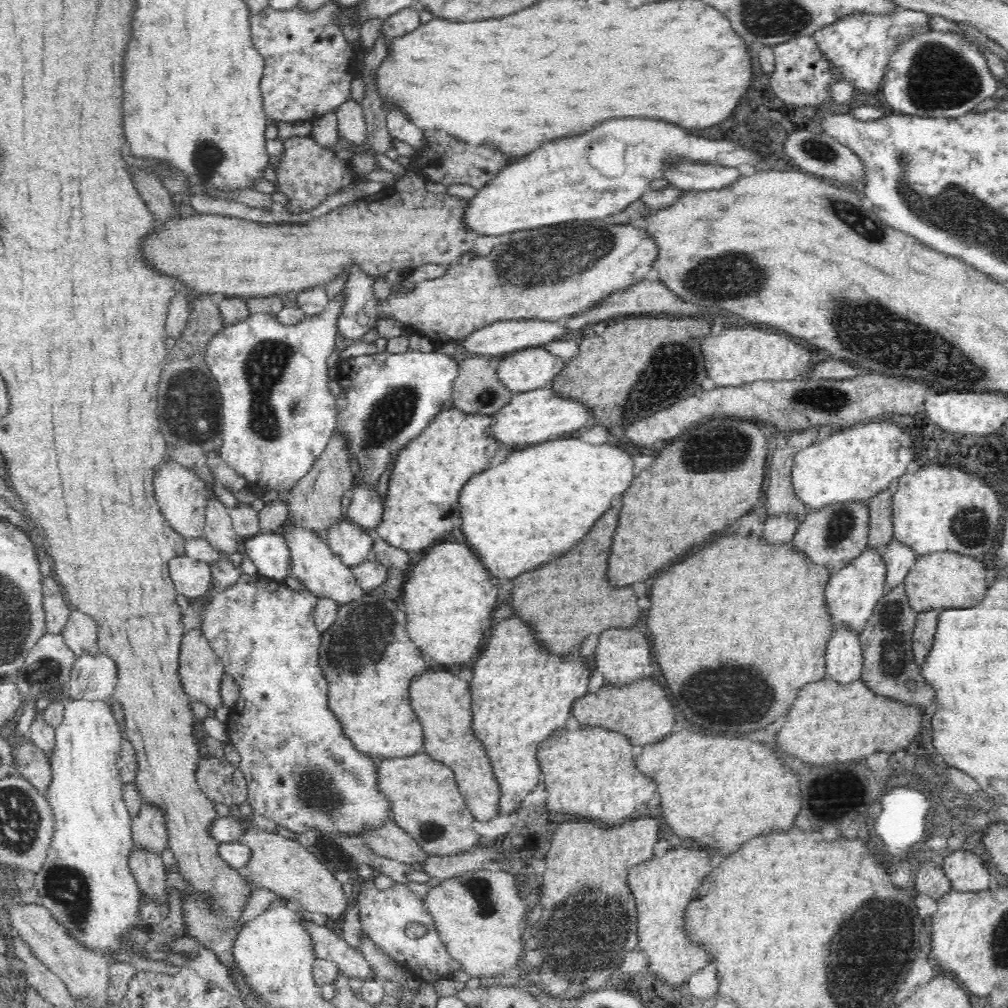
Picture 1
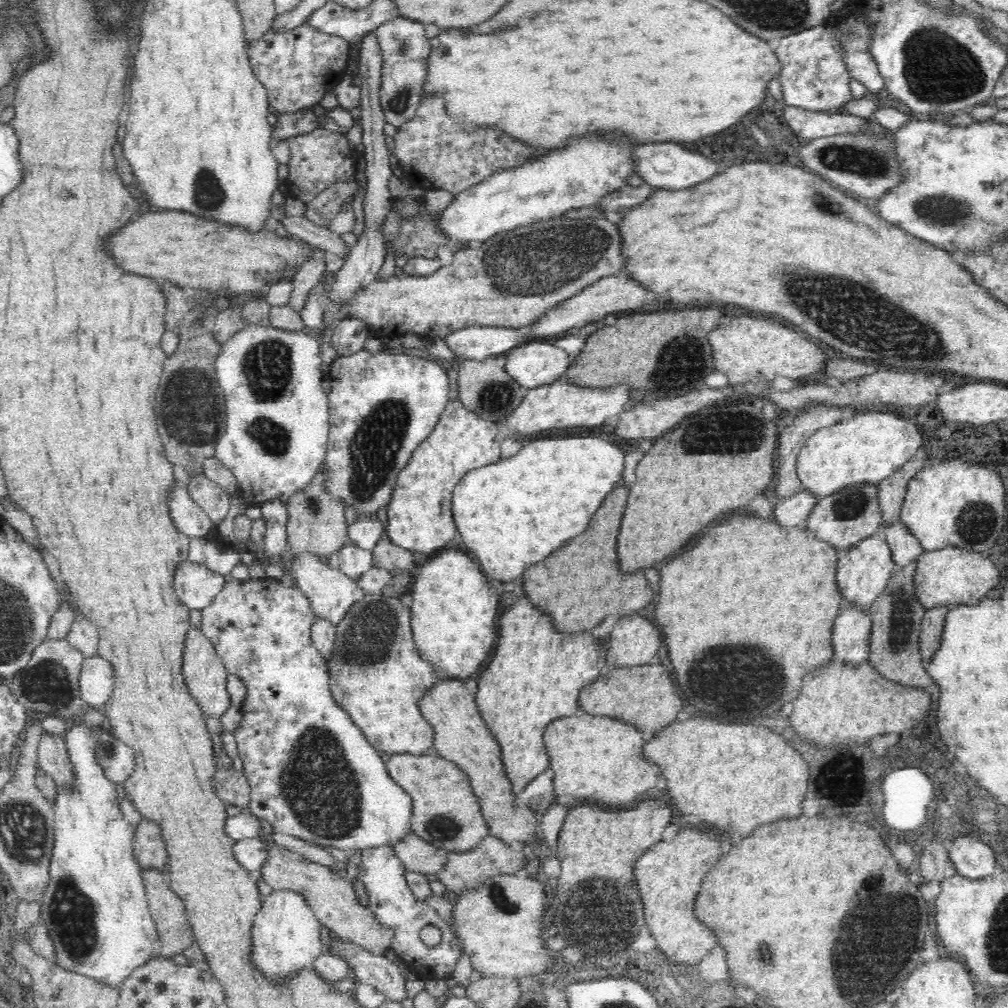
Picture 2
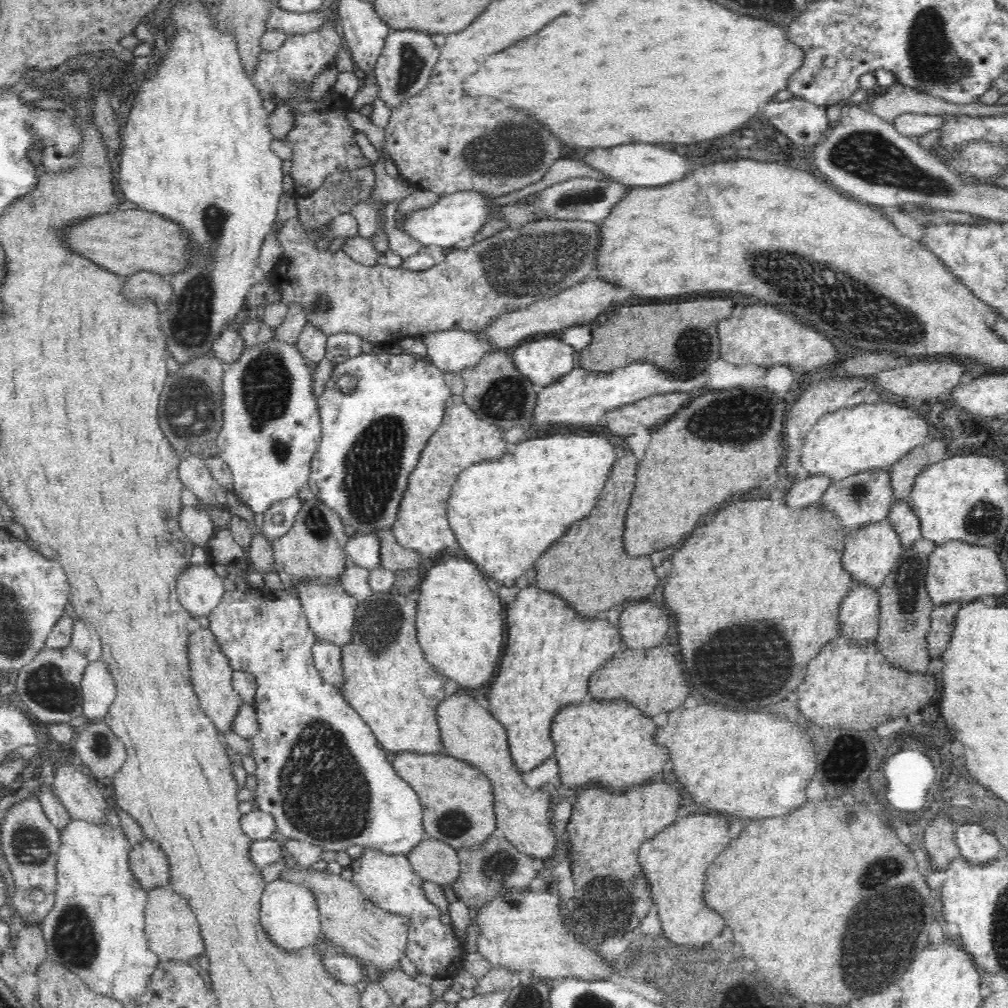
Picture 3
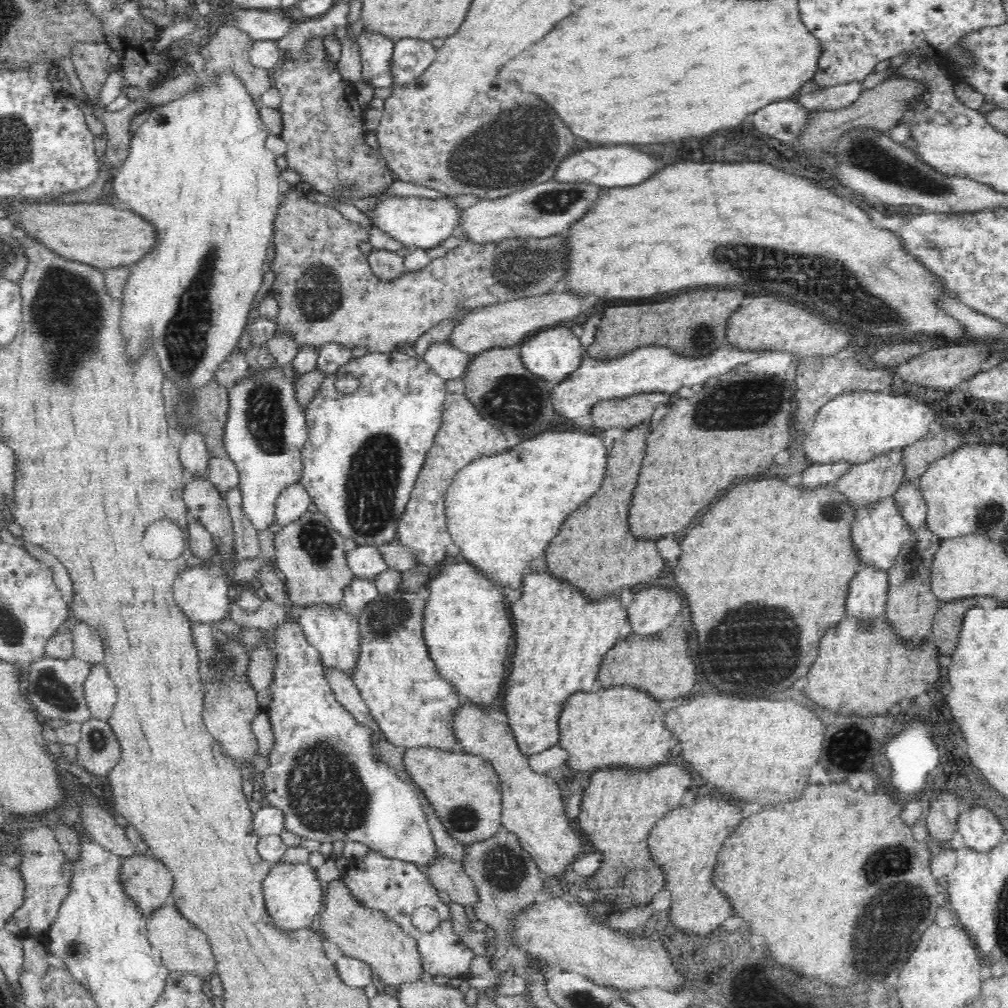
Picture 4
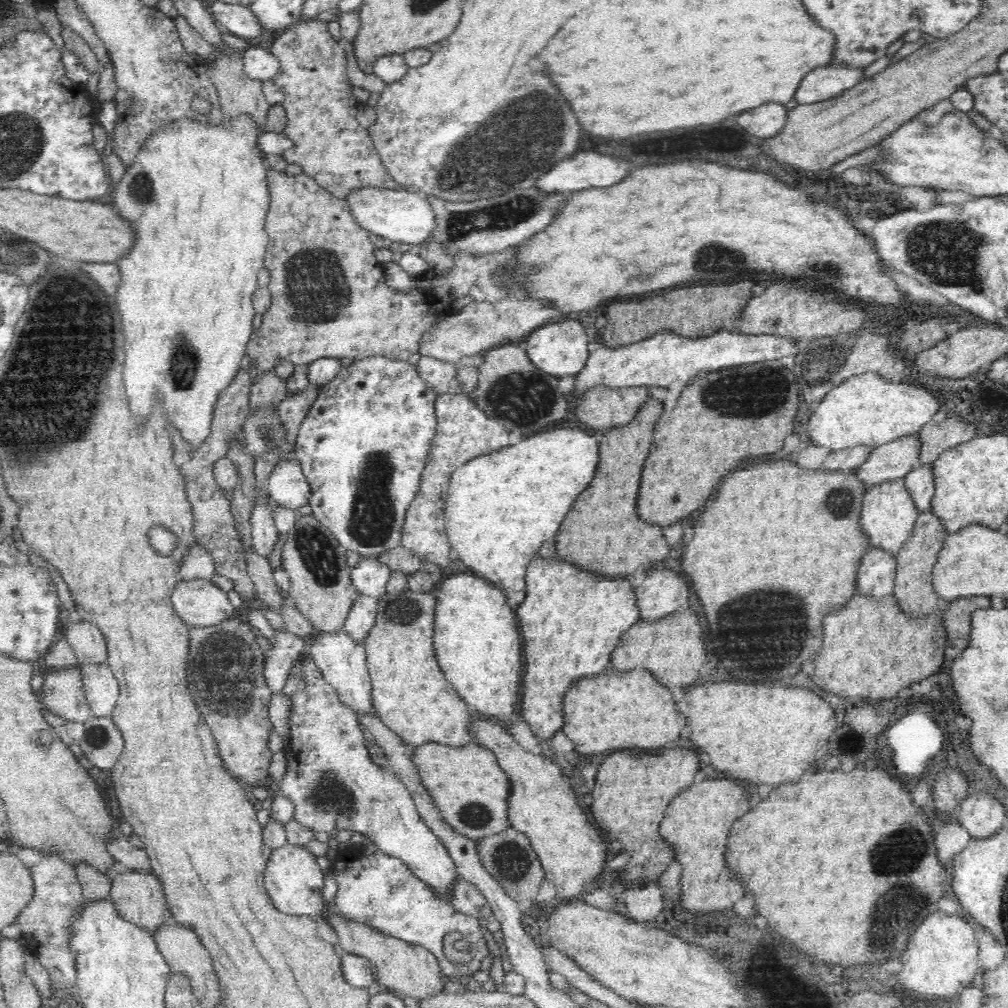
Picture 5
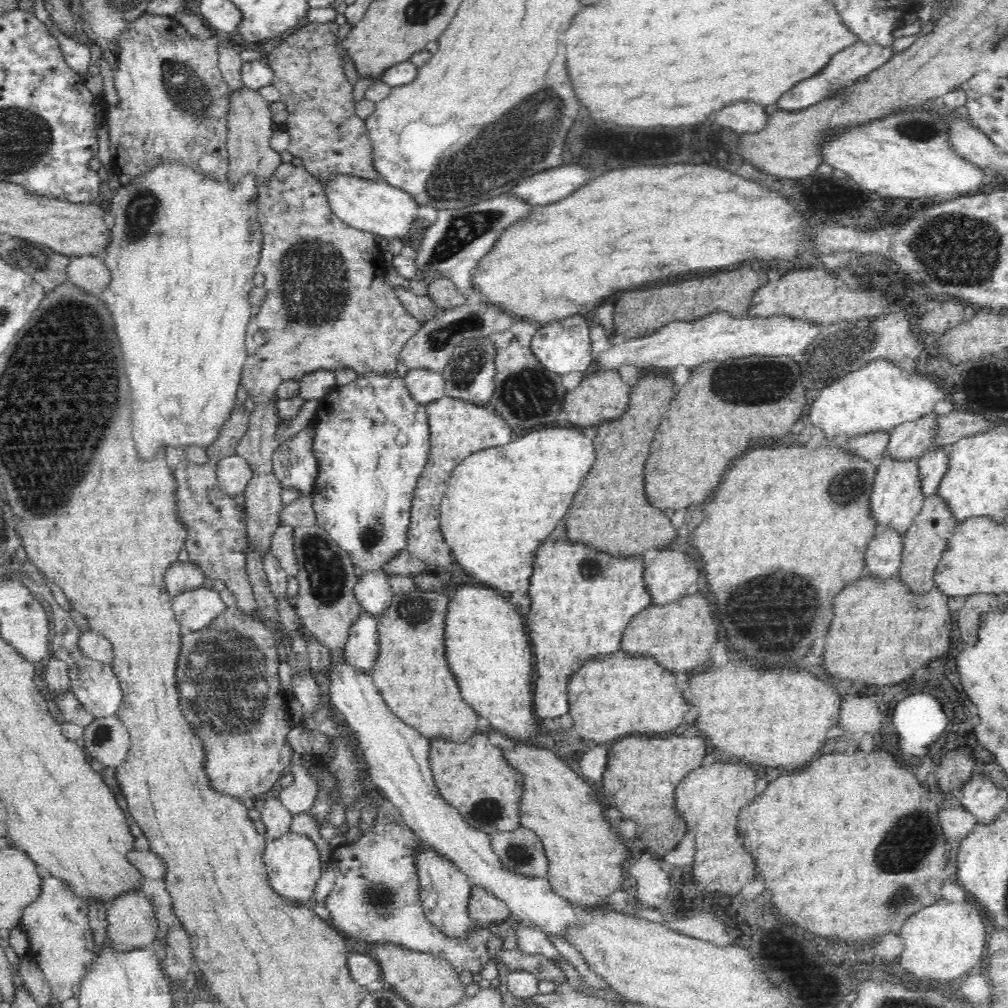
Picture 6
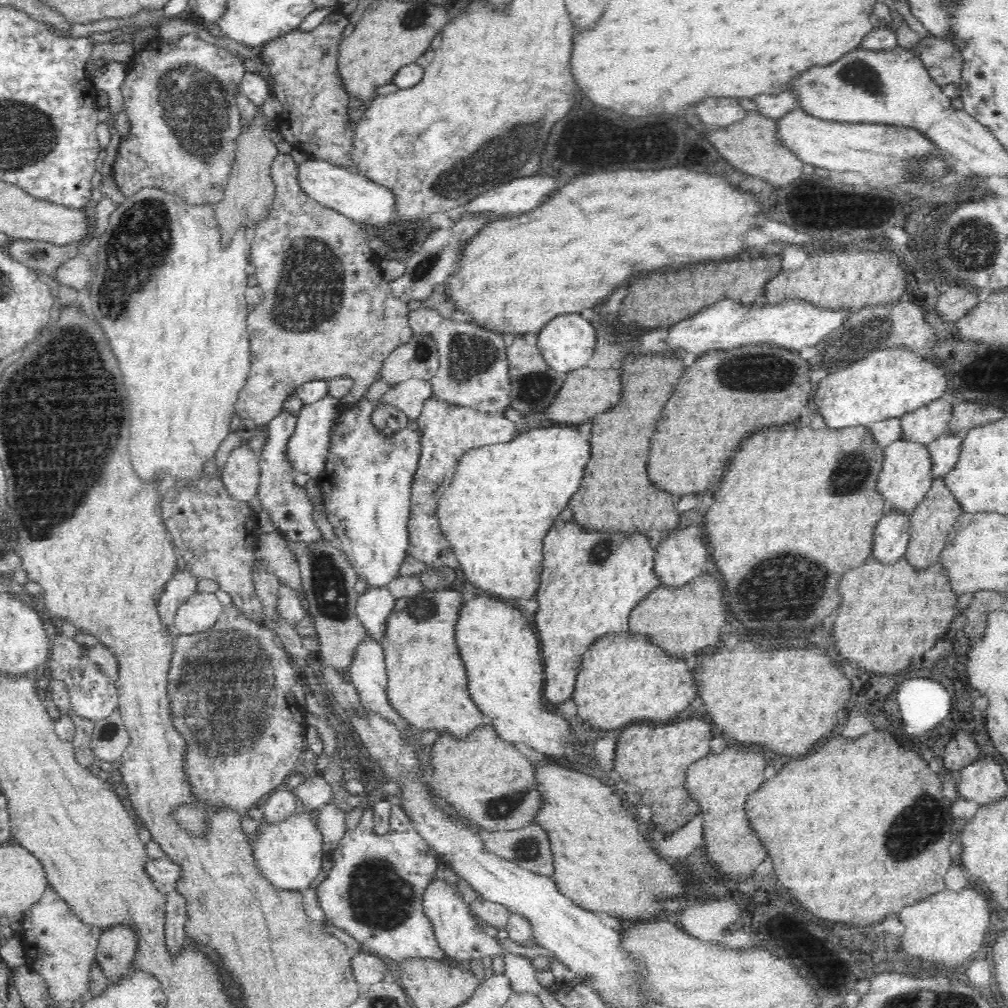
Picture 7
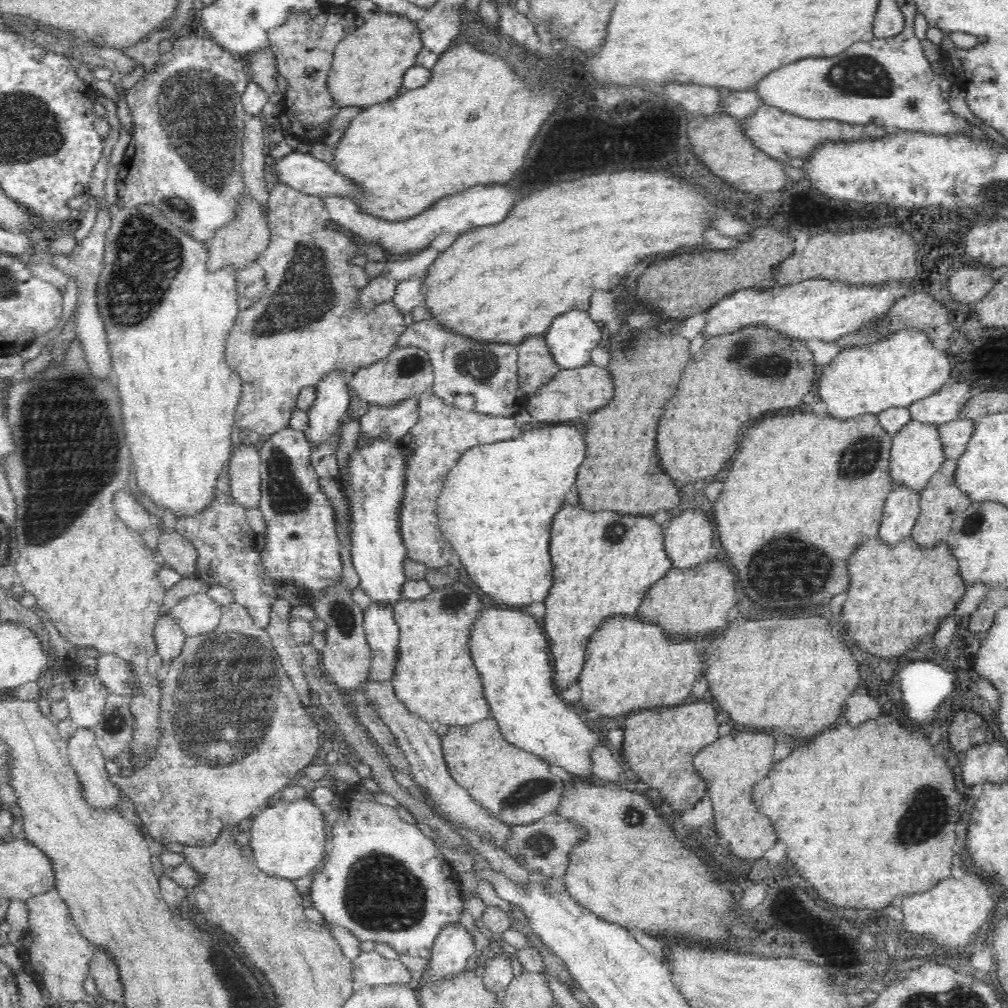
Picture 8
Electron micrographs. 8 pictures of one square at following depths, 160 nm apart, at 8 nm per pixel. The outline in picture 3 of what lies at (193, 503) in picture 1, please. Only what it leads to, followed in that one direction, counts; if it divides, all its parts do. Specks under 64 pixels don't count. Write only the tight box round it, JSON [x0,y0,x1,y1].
[179,506,215,546]

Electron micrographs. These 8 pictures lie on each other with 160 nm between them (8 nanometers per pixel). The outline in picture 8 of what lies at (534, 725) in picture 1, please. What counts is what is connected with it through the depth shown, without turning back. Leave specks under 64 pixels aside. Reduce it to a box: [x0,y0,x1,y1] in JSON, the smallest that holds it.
[543,504,672,691]

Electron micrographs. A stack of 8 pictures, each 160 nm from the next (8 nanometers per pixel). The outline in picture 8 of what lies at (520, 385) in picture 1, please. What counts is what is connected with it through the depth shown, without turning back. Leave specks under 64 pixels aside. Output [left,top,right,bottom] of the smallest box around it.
[545,309,601,369]

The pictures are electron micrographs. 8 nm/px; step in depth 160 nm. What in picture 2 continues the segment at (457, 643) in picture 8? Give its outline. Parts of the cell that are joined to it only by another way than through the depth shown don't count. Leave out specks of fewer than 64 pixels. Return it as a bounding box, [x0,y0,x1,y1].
[328,594,438,755]

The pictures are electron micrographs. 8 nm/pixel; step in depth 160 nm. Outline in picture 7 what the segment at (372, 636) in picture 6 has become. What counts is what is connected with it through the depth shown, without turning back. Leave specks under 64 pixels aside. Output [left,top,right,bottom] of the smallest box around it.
[347,634,417,747]

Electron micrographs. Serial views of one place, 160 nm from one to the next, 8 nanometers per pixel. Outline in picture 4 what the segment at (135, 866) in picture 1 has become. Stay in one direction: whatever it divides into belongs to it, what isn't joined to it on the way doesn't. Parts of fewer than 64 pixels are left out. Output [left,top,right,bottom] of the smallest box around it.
[147,898,217,982]

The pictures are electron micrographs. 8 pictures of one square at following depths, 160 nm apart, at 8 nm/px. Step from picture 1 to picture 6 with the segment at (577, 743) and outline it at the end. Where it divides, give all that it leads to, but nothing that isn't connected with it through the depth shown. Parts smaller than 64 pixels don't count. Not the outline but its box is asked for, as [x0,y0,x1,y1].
[569,648,690,745]

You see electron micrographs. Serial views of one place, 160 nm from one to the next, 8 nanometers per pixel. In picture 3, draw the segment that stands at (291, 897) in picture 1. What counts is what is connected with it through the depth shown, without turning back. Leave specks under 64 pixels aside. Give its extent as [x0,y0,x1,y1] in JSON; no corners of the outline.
[280,863,409,972]

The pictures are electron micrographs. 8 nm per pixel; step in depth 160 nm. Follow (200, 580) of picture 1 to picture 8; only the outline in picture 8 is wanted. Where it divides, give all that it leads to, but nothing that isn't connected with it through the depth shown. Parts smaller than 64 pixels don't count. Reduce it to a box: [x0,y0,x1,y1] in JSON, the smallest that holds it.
[169,593,221,639]

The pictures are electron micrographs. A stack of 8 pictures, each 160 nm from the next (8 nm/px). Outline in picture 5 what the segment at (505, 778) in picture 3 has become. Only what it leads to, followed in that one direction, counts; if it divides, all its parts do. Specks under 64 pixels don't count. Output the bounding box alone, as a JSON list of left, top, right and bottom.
[470,716,611,901]

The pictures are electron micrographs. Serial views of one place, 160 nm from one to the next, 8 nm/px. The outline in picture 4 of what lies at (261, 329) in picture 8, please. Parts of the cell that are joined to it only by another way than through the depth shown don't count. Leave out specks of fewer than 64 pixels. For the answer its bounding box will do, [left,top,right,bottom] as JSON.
[270,185,565,353]

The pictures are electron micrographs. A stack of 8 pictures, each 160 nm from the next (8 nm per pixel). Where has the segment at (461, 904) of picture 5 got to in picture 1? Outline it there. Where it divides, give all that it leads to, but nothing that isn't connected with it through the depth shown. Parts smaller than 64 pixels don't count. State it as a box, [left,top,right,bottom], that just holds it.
[362,821,431,867]

